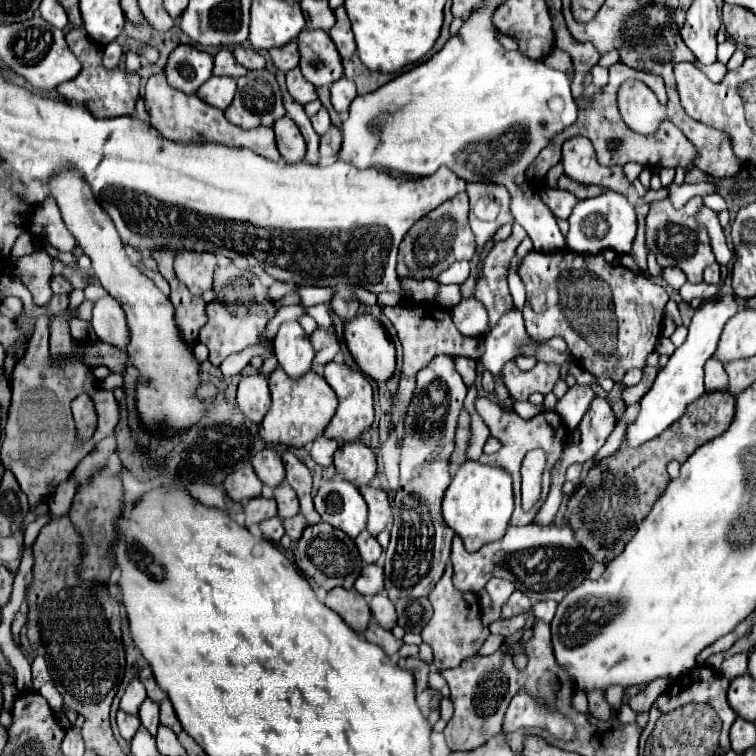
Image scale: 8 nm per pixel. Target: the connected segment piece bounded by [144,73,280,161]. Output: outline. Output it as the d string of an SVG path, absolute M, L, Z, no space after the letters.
M164 73L152 75L148 79L144 99L146 99L148 113L152 117L154 129L158 129L166 139L180 141L180 143L220 143L226 147L244 147L244 149L252 149L254 153L258 153L266 159L280 161L280 153L276 149L272 127L254 127L250 131L244 131L244 129L232 125L220 109L204 103L196 95L186 95L186 93L170 87Z

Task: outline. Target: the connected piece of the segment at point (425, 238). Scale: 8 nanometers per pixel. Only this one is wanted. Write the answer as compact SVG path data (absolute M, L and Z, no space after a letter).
M458 193L448 199L406 233L398 251L398 275L412 279L428 279L438 277L444 269L448 269L454 261L470 261L476 253L476 237L468 225L468 195Z

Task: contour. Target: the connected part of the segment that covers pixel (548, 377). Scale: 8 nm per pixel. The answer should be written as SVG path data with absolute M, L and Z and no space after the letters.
M514 361L504 365L504 381L510 389L510 395L516 401L524 401L530 393L550 393L554 383L560 379L560 365L556 363L536 363L530 371L520 371Z

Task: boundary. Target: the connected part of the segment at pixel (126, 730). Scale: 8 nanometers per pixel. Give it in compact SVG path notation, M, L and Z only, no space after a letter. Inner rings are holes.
M118 711L118 731L124 741L132 741L138 727L140 727L140 719L136 715L128 715L124 711Z

